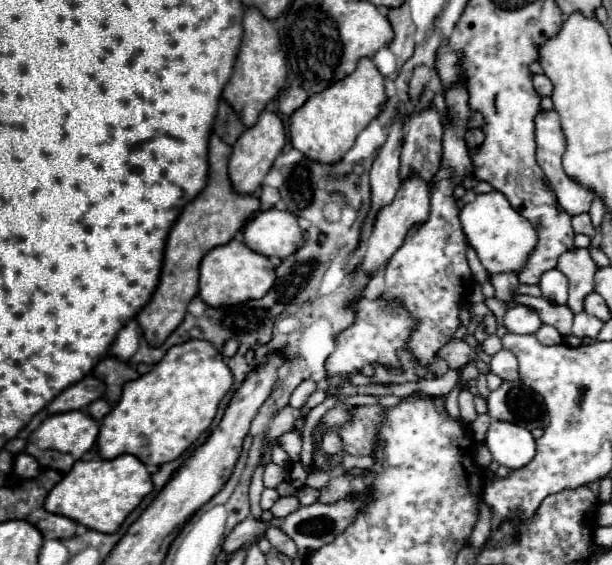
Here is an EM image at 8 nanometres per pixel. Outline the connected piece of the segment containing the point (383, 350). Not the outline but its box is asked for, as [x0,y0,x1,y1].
[325,298,413,382]

